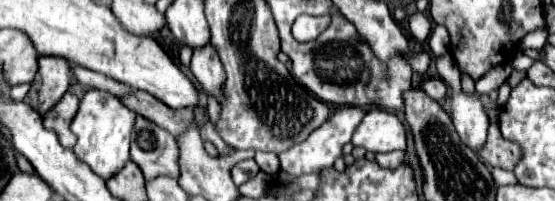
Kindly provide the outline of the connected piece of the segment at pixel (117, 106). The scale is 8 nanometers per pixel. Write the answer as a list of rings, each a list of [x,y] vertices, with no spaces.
[[[98,88],[88,90],[84,94],[84,98],[80,100],[78,114],[70,126],[72,132],[78,136],[74,154],[82,162],[86,162],[98,176],[102,176],[102,178],[112,176],[130,158],[128,148],[130,148],[130,134],[134,128],[134,120],[136,120],[136,112],[130,110],[128,106],[124,106],[124,102],[120,98],[116,98],[114,94],[110,94],[106,90],[98,90]]]

